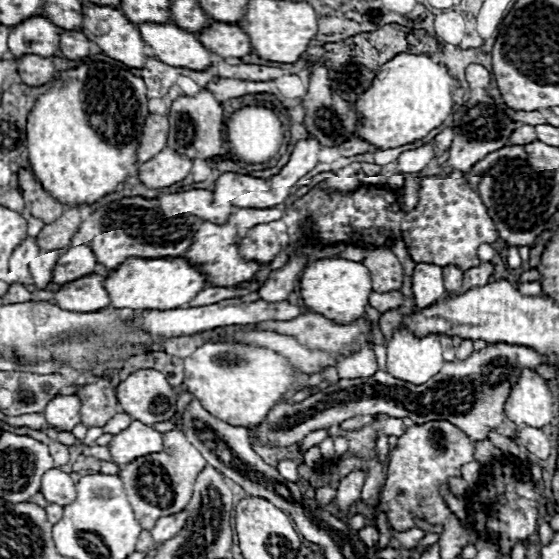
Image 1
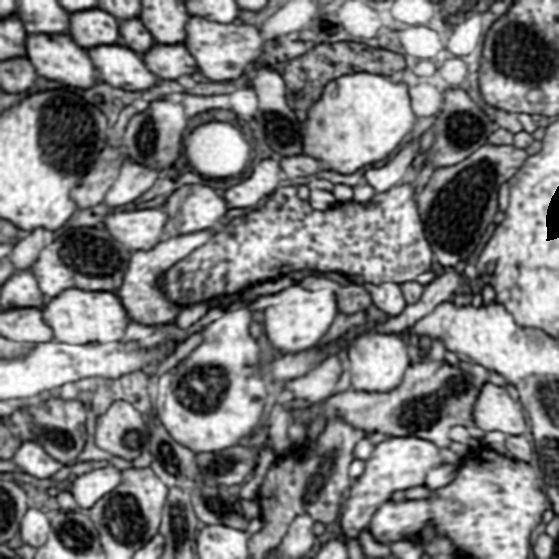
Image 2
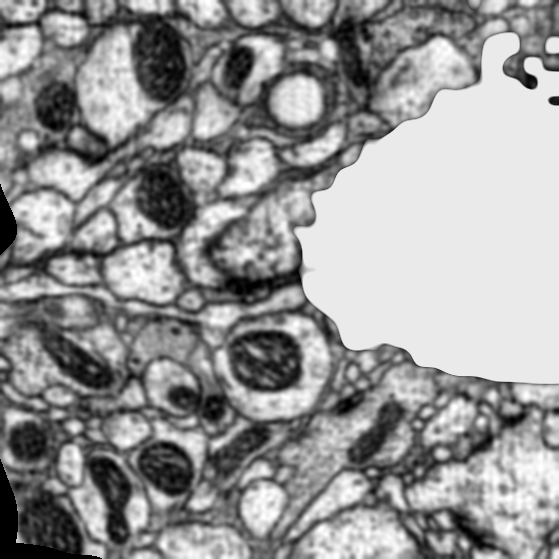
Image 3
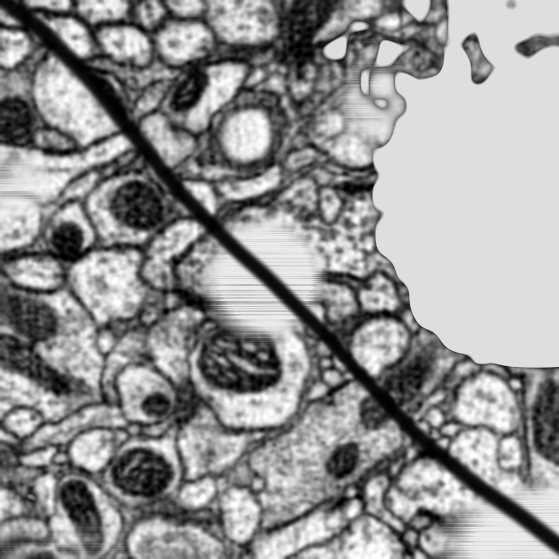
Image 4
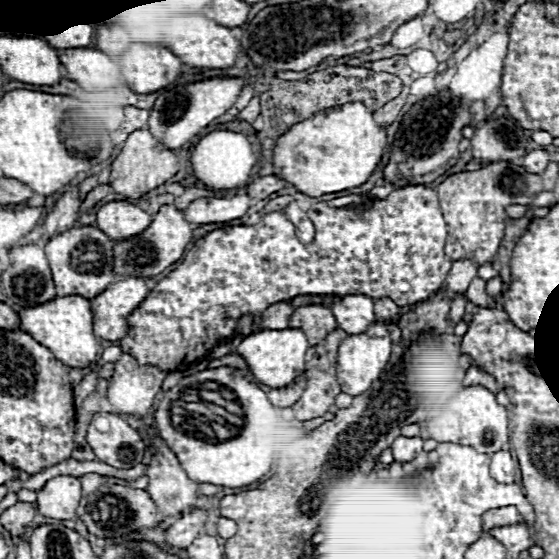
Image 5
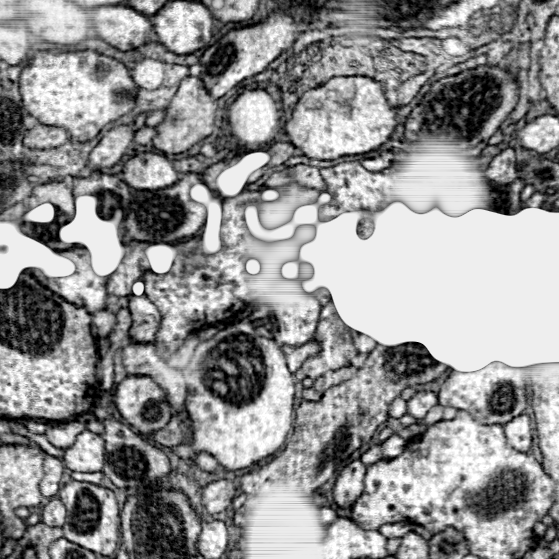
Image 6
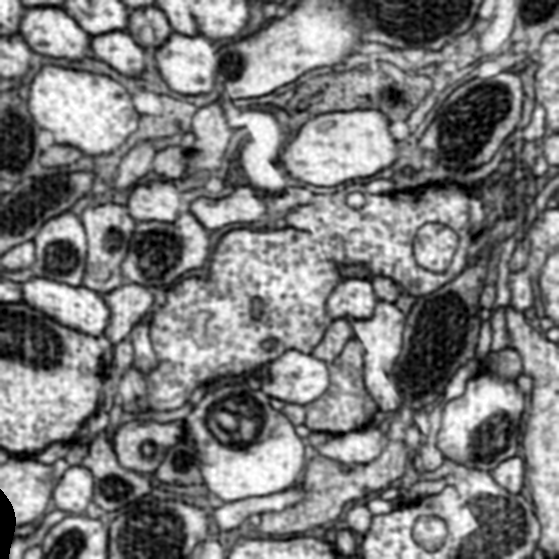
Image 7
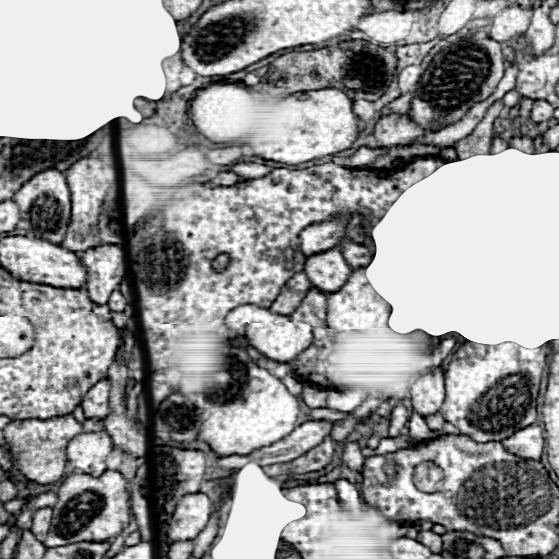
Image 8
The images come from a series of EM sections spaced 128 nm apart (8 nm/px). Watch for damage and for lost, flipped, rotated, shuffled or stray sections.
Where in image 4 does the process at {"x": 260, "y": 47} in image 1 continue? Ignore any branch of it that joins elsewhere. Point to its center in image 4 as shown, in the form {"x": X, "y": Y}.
{"x": 241, "y": 19}

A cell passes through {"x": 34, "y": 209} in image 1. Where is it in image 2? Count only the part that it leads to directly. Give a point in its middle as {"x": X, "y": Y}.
{"x": 1, "y": 232}

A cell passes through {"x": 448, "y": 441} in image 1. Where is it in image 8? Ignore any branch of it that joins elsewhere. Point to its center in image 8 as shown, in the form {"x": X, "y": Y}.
{"x": 427, "y": 394}

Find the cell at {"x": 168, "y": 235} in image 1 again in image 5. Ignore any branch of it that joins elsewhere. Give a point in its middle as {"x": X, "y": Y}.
{"x": 82, "y": 261}

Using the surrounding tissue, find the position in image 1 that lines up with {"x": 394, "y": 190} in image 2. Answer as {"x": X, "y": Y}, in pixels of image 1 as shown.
{"x": 429, "y": 170}

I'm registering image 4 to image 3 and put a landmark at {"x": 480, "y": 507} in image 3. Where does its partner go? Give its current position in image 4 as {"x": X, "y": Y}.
{"x": 466, "y": 498}

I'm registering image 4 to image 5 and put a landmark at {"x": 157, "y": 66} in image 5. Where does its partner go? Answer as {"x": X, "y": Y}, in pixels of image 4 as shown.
{"x": 180, "y": 38}

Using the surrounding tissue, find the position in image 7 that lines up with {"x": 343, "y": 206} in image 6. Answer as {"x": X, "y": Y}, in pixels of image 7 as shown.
{"x": 347, "y": 234}

